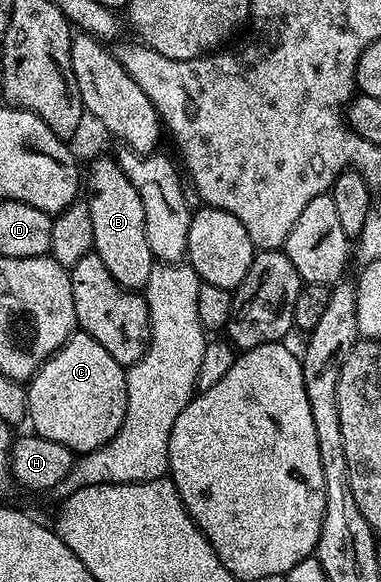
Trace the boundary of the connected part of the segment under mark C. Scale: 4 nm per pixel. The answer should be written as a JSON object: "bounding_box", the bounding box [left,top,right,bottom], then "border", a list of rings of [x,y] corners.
{"bounding_box":[26,331,127,455],"border":[[[83,331],[73,333],[27,382],[26,417],[32,420],[31,432],[62,443],[77,455],[102,447],[122,427],[127,378],[125,366],[119,365],[98,339]]]}

